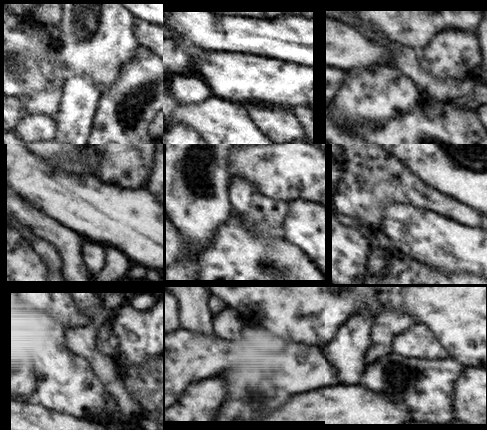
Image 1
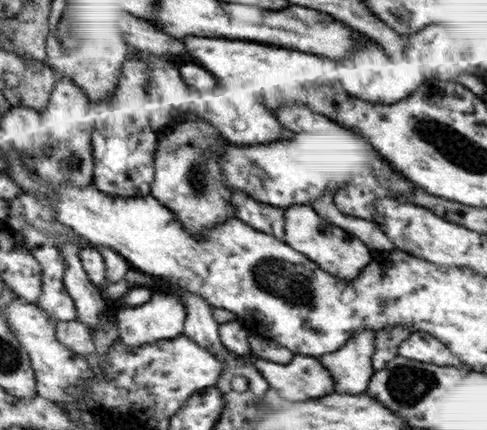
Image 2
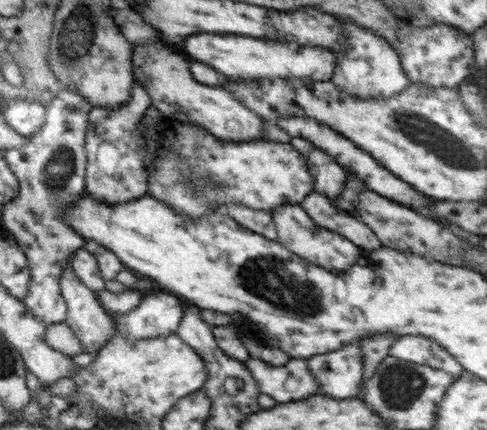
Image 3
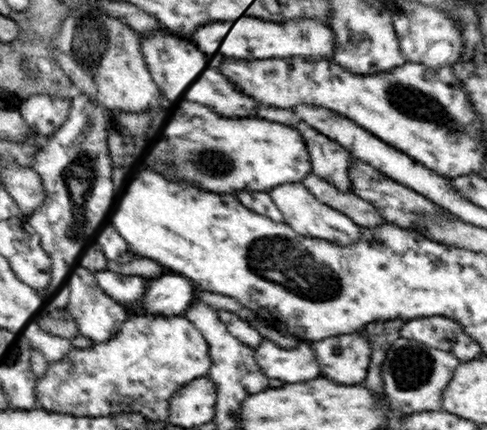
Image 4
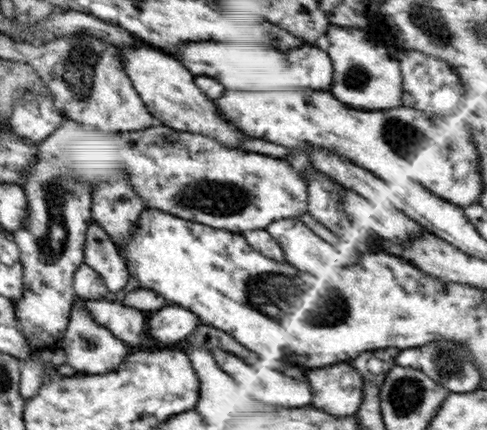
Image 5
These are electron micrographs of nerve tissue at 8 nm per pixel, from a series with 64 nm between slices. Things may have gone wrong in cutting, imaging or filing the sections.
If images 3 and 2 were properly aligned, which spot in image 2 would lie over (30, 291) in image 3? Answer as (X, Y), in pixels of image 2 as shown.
(37, 290)

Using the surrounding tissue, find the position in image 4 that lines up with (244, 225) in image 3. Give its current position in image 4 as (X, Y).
(248, 205)

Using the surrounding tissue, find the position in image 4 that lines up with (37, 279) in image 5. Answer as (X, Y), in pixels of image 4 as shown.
(59, 267)

